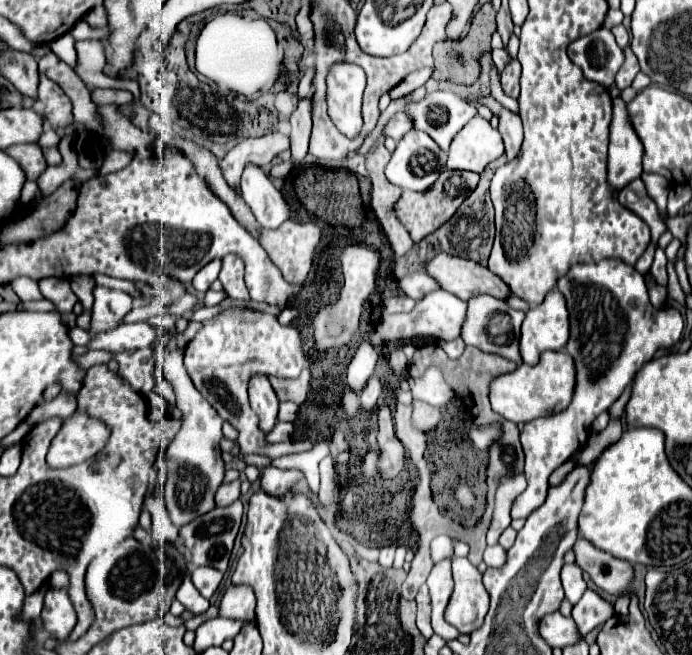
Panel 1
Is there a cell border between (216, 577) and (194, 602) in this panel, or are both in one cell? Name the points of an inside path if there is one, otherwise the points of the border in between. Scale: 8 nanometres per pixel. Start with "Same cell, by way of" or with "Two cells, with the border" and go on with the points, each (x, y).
Two cells, with the border (189, 574), (191, 580), (193, 581), (193, 584), (195, 585), (195, 588), (199, 591), (199, 594), (201, 594), (203, 598), (209, 600)

